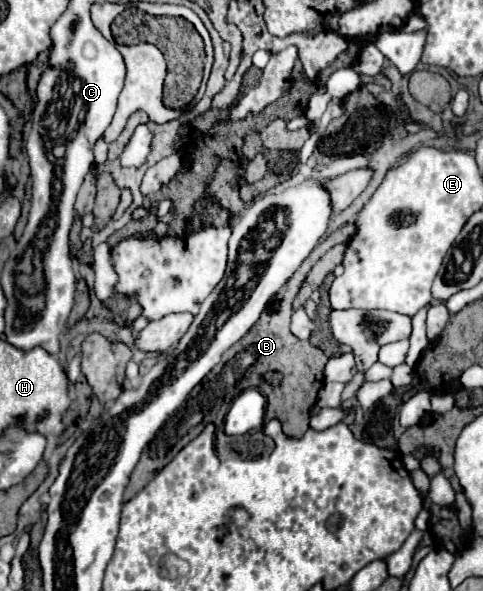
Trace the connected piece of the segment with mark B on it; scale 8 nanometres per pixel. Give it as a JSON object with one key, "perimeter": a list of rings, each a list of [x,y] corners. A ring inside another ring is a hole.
{"perimeter":[[[346,223],[342,229],[338,229],[334,235],[330,235],[328,239],[324,239],[310,255],[308,259],[298,267],[298,271],[288,279],[286,287],[282,287],[282,291],[278,291],[278,295],[274,295],[274,299],[268,303],[266,311],[260,315],[258,323],[234,345],[230,347],[230,351],[226,351],[226,355],[222,357],[222,361],[214,367],[214,371],[210,375],[206,375],[206,379],[202,379],[202,383],[198,383],[198,387],[194,387],[194,391],[190,393],[190,397],[186,399],[186,403],[182,405],[182,409],[176,411],[174,417],[170,417],[166,421],[166,425],[162,427],[162,433],[158,433],[150,445],[144,449],[136,469],[132,471],[130,483],[124,491],[124,495],[138,495],[138,491],[142,491],[142,487],[146,487],[146,483],[150,483],[150,479],[166,465],[174,459],[174,455],[188,445],[204,427],[206,423],[216,423],[216,427],[224,425],[224,417],[230,409],[230,403],[244,391],[250,387],[262,387],[262,393],[268,399],[266,405],[266,417],[278,417],[286,435],[290,437],[300,437],[306,429],[308,429],[308,421],[310,421],[310,413],[316,407],[316,397],[318,397],[318,387],[322,385],[324,379],[324,365],[328,361],[328,357],[322,353],[322,349],[314,347],[310,341],[300,341],[298,337],[294,337],[294,333],[290,331],[290,317],[292,317],[292,301],[304,281],[304,277],[308,275],[308,271],[312,269],[312,265],[334,245],[338,243],[346,243],[350,239],[350,235],[354,235],[354,225]],[[266,371],[280,371],[284,375],[282,385],[278,389],[270,389],[264,387],[266,383],[262,383],[262,373]]]}

